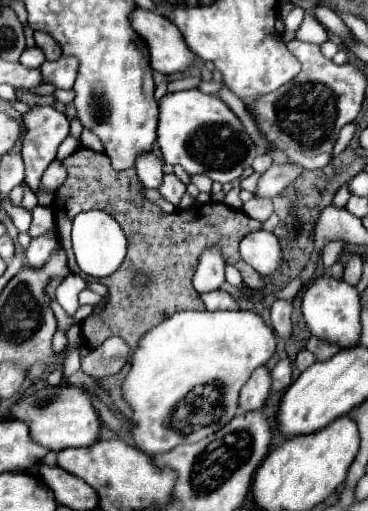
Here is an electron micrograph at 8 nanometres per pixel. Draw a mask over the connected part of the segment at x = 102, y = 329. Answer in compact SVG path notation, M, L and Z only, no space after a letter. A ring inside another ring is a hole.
M79 148L79 150L75 150L71 156L67 156L63 160L63 166L67 170L67 180L55 192L55 198L53 198L53 204L51 204L51 208L55 212L57 234L59 236L69 236L71 234L69 232L69 224L79 212L91 210L91 208L99 208L99 210L111 214L121 226L125 226L125 236L127 236L127 242L129 242L127 258L119 266L119 270L115 270L115 274L111 274L111 276L107 276L103 280L95 278L95 282L101 282L101 284L105 284L109 288L109 296L111 298L109 298L109 304L105 306L105 310L101 312L101 316L91 322L93 328L83 328L83 338L93 348L97 348L101 342L105 342L111 336L119 336L119 338L123 338L129 344L131 350L135 350L139 338L143 338L143 334L147 330L151 330L151 326L157 326L159 322L163 322L163 318L169 318L173 312L179 312L179 310L205 310L205 306L201 302L201 296L195 292L195 288L191 284L193 272L197 268L197 262L199 262L199 256L203 254L203 250L207 250L207 248L215 246L217 242L221 242L223 236L237 236L237 246L239 246L239 242L249 232L261 230L261 222L249 218L241 210L229 208L223 202L195 204L195 206L185 208L185 210L175 210L173 214L165 214L159 206L155 206L155 204L151 204L149 200L143 198L143 194L141 194L143 186L139 184L139 178L135 174L135 170L133 168L131 170L123 170L123 172L113 170L109 158L103 152L95 152L95 150L89 150L89 148ZM141 270L151 274L151 282L145 288L135 288L131 284L131 280Z

